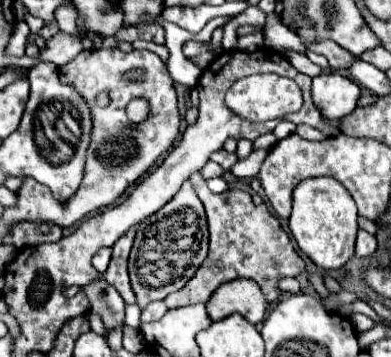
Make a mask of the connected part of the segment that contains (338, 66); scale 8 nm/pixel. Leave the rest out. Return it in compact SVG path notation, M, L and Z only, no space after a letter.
M314 40L312 44L306 44L306 46L308 46L308 50L326 56L334 70L344 70L344 64L348 64L348 60L352 60L352 54L344 48L340 48L332 40Z

